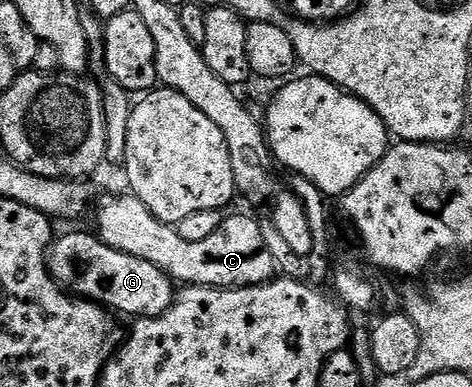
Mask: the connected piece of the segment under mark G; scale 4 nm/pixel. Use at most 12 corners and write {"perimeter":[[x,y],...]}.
{"perimeter":[[67,234],[49,251],[60,286],[135,320],[171,307],[176,283],[149,260]]}

